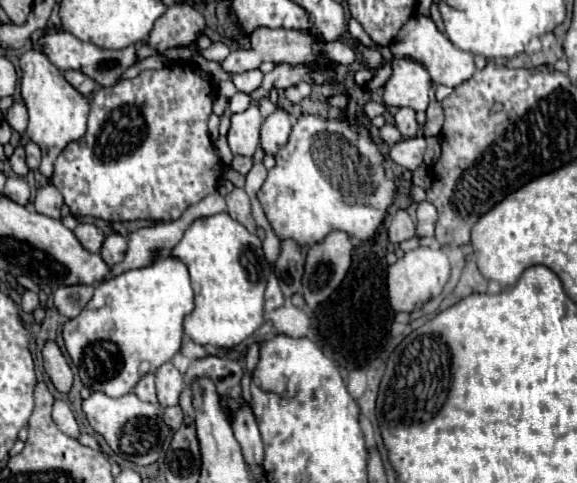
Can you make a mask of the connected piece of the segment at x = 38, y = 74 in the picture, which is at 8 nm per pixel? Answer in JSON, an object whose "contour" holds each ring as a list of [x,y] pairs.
{"contour":[[[31,48],[23,52],[19,58],[19,68],[21,68],[21,98],[29,114],[27,138],[39,144],[43,152],[39,172],[45,178],[51,178],[53,162],[59,156],[61,148],[65,148],[65,144],[69,144],[71,140],[79,140],[85,134],[89,102],[63,78],[63,72],[57,66],[53,66],[41,50]]]}

